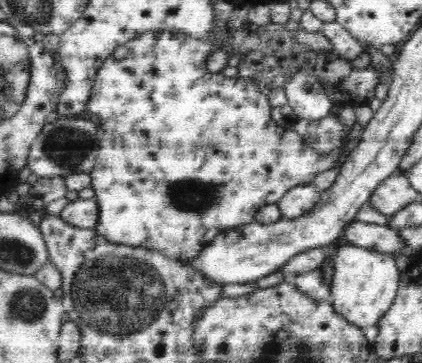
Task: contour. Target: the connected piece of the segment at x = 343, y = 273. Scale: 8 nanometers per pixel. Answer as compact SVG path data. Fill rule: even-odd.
M346 243L344 247L340 247L334 257L334 279L332 279L332 287L329 289L329 299L334 311L344 317L346 321L363 329L371 325L376 326L379 319L384 316L384 313L387 313L394 303L396 293L399 291L401 274L395 259L396 256L392 254L380 253L354 244Z

